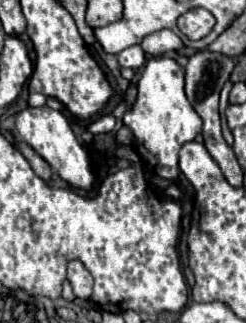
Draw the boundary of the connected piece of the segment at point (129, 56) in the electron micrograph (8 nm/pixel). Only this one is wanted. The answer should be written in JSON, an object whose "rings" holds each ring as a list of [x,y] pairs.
{"rings":[[[131,46],[131,48],[125,48],[123,52],[119,52],[117,60],[121,66],[129,66],[133,70],[139,70],[145,64],[145,52],[141,50],[141,46]]]}

